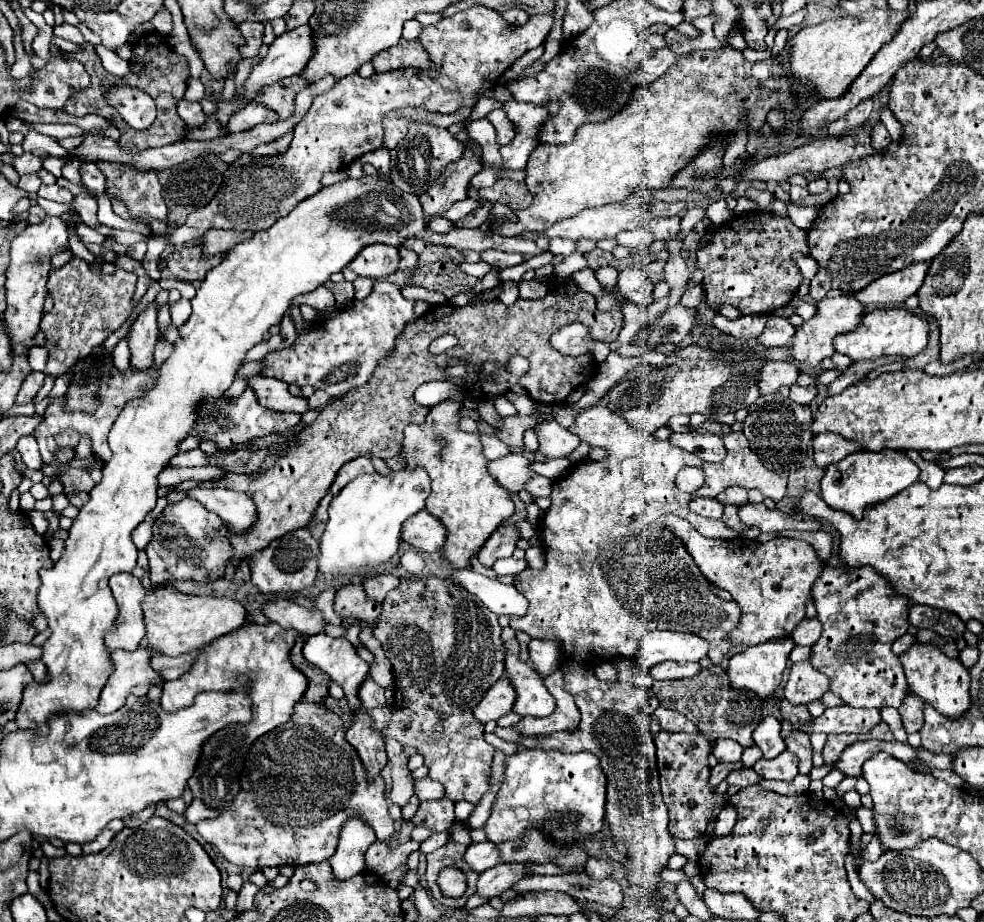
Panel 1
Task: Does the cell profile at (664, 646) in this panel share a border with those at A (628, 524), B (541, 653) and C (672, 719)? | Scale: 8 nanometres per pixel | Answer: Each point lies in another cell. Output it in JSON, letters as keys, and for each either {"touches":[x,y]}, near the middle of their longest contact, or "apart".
{"A":{"touches":[672,631]},"B":"apart","C":"apart"}

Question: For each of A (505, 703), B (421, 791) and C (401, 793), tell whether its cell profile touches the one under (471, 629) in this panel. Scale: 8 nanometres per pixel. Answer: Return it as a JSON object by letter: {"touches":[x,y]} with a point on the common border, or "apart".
{"A":{"touches":[484,696]},"B":{"touches":[440,783]},"C":{"touches":[395,739]}}

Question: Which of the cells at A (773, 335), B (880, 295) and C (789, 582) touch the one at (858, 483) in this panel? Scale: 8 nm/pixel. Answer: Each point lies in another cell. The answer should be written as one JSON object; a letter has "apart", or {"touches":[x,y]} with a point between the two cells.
{"A":"apart","B":"apart","C":"apart"}

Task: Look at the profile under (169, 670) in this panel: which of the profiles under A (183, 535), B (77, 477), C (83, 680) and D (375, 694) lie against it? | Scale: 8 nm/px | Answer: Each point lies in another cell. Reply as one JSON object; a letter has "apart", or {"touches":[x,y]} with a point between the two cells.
{"A":"apart","B":"apart","C":"apart","D":"apart"}

